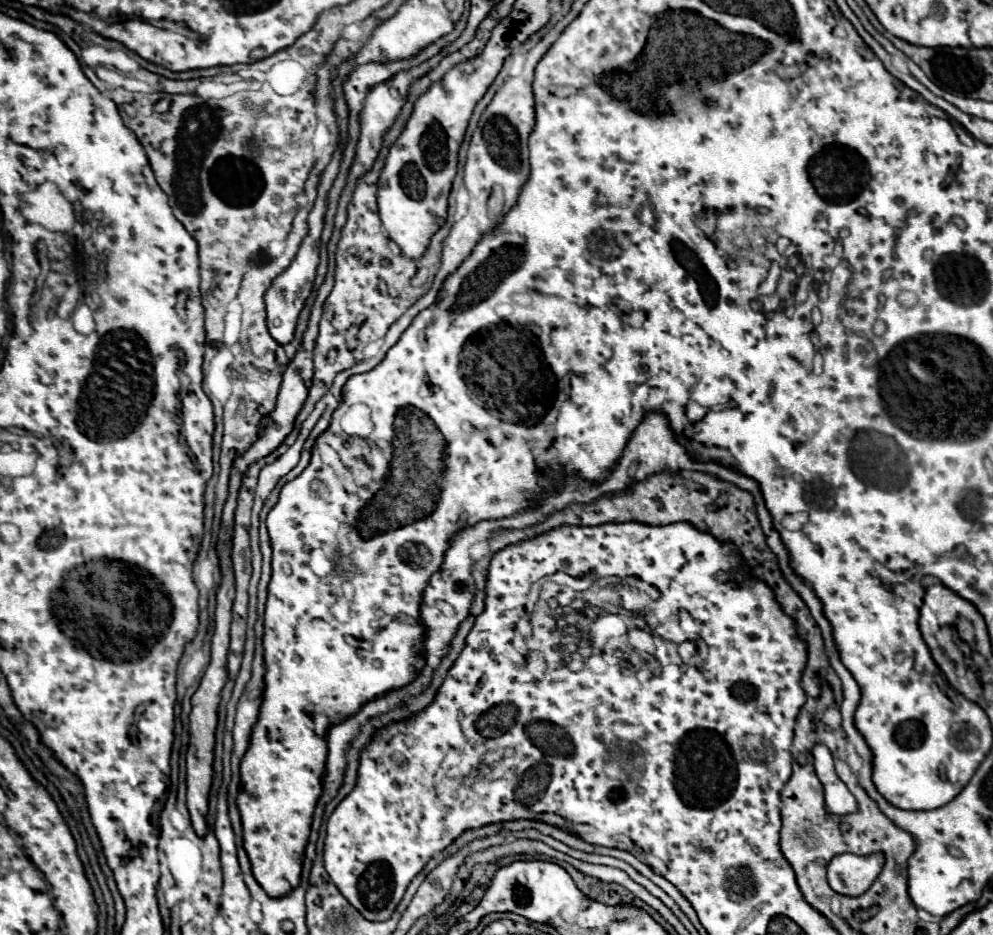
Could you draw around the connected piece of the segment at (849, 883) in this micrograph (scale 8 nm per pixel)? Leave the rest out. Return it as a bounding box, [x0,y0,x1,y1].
[828,855,884,895]

